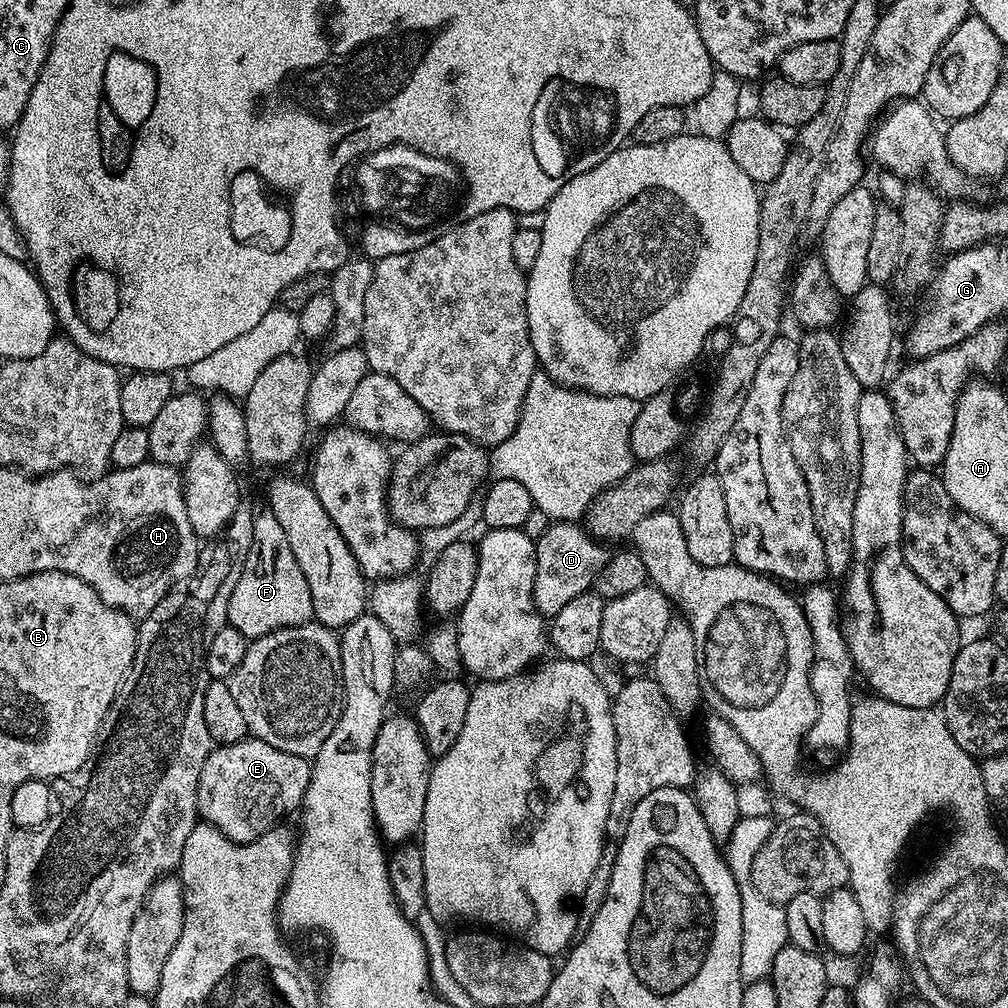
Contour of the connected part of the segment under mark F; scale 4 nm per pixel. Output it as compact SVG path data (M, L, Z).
M283 535L276 540L252 540L242 578L238 578L234 594L230 594L228 624L254 641L274 630L307 624L312 619L310 586L306 586L306 574L302 574L302 566L298 566L298 558L290 550L290 541Z

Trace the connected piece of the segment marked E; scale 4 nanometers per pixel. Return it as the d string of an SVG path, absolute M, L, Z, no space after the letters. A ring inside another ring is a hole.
M245 738L233 744L222 744L213 747L212 753L208 755L202 766L196 810L203 823L213 824L221 834L230 838L235 844L249 844L277 827L283 821L280 819L287 812L292 812L295 808L297 811L303 805L311 777L312 760L309 757L286 754L286 750L278 750L278 746L270 746L270 742Z

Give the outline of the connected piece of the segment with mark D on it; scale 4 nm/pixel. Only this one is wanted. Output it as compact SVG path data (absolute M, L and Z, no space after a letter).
M552 522L549 523L546 534L536 541L536 569L534 570L534 594L532 603L535 611L545 618L551 618L566 606L566 602L572 601L578 594L589 591L595 585L596 574L604 568L609 558L609 553L604 552L605 545L597 542L588 535L587 531L576 522Z

